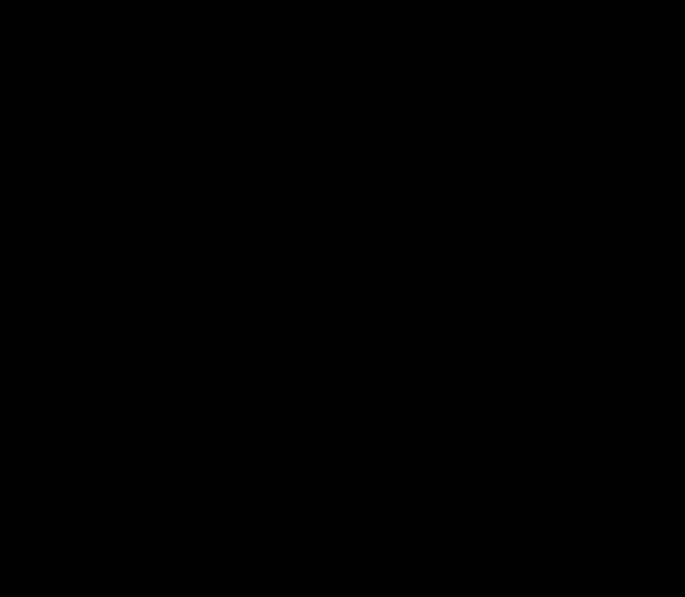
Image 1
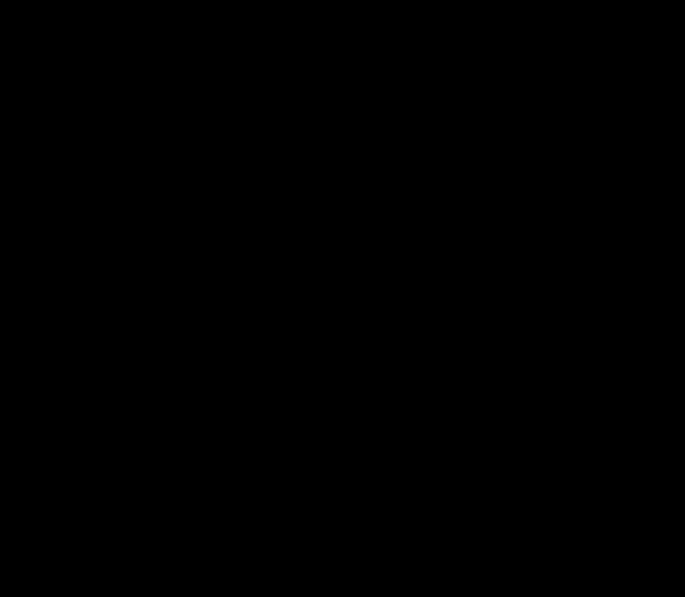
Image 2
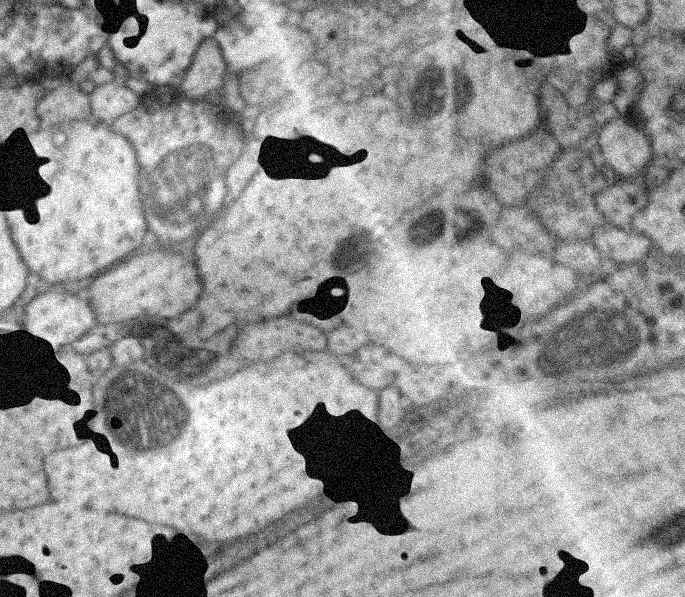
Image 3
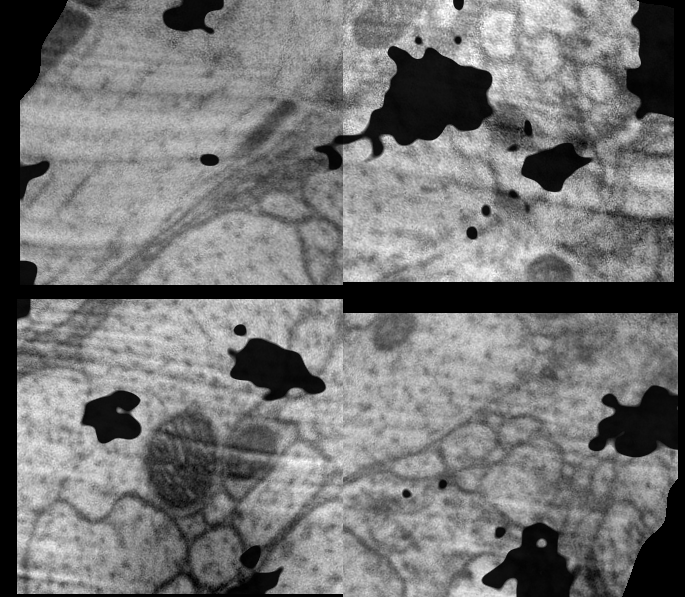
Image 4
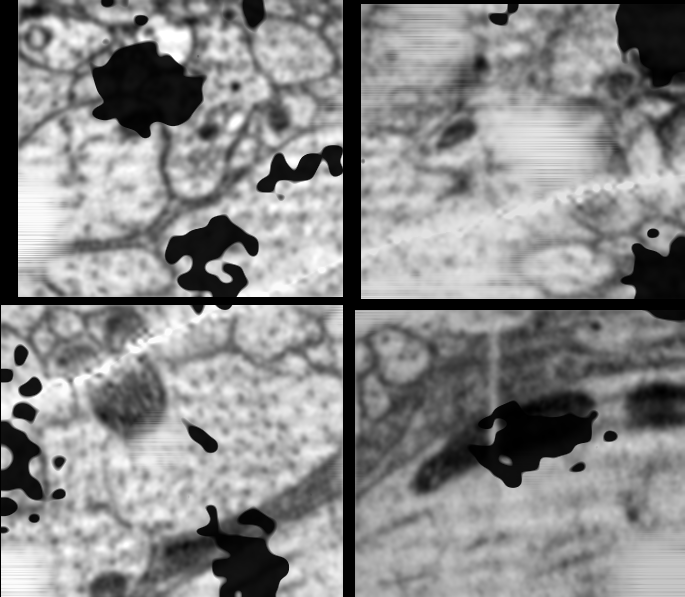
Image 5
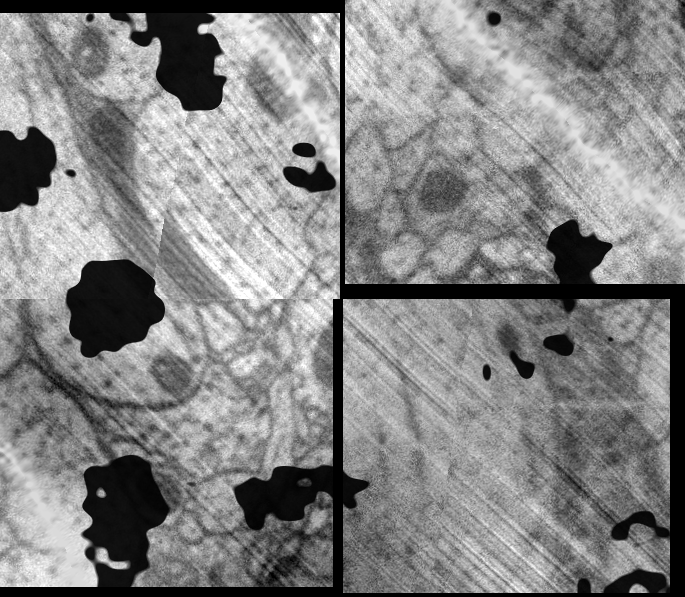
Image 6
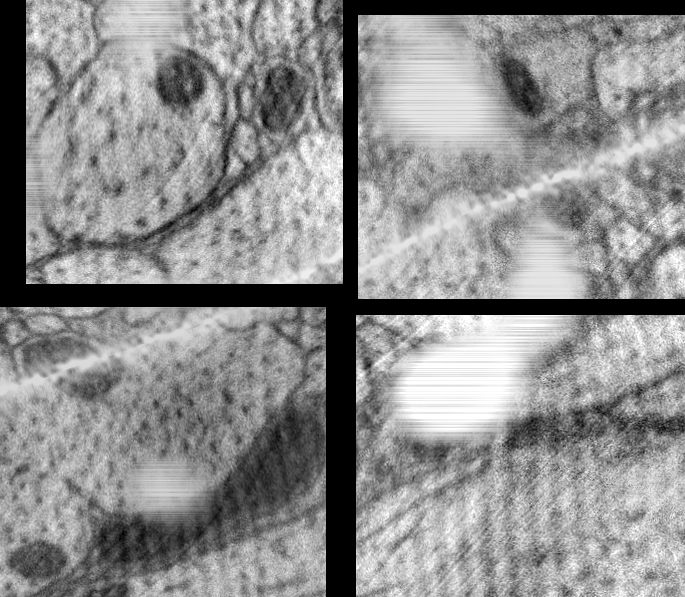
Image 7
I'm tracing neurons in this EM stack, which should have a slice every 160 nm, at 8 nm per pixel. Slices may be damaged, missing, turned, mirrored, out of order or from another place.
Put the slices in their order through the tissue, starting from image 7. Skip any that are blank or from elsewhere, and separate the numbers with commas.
7, 6, 5, 4, 3

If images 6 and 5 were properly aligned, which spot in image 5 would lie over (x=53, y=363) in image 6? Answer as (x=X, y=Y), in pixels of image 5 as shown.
(x=138, y=221)

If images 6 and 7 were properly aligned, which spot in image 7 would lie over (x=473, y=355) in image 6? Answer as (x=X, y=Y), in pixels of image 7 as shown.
(x=427, y=529)

